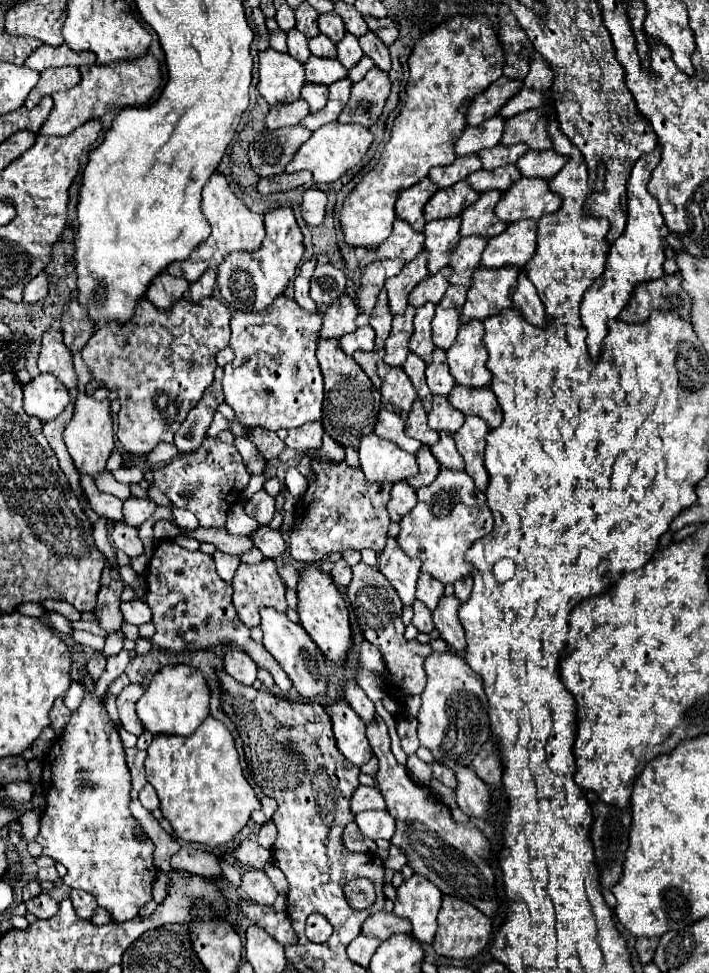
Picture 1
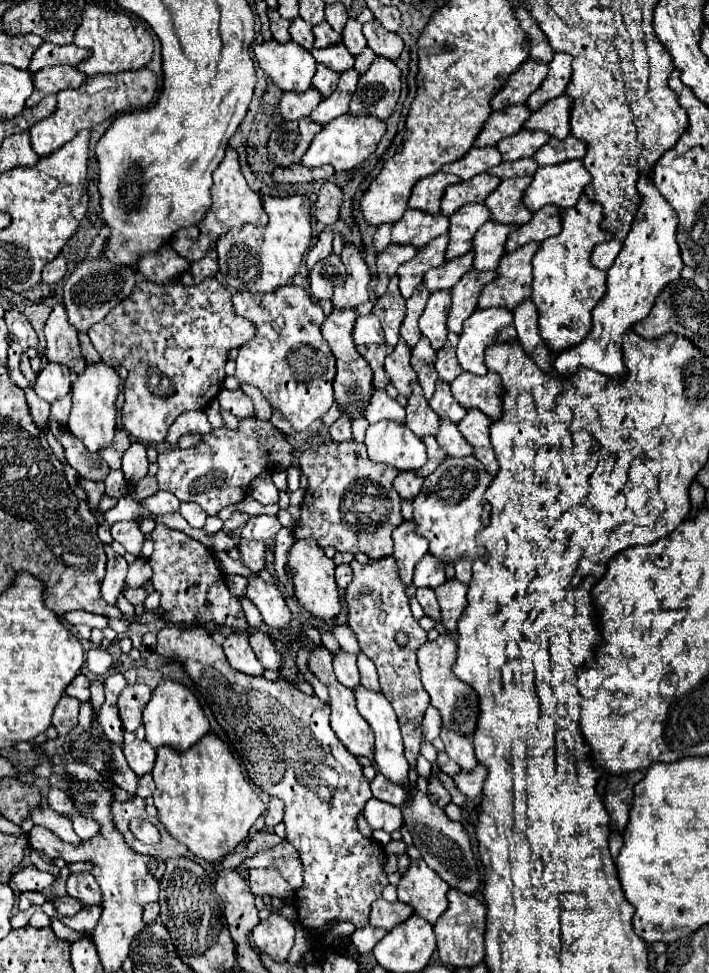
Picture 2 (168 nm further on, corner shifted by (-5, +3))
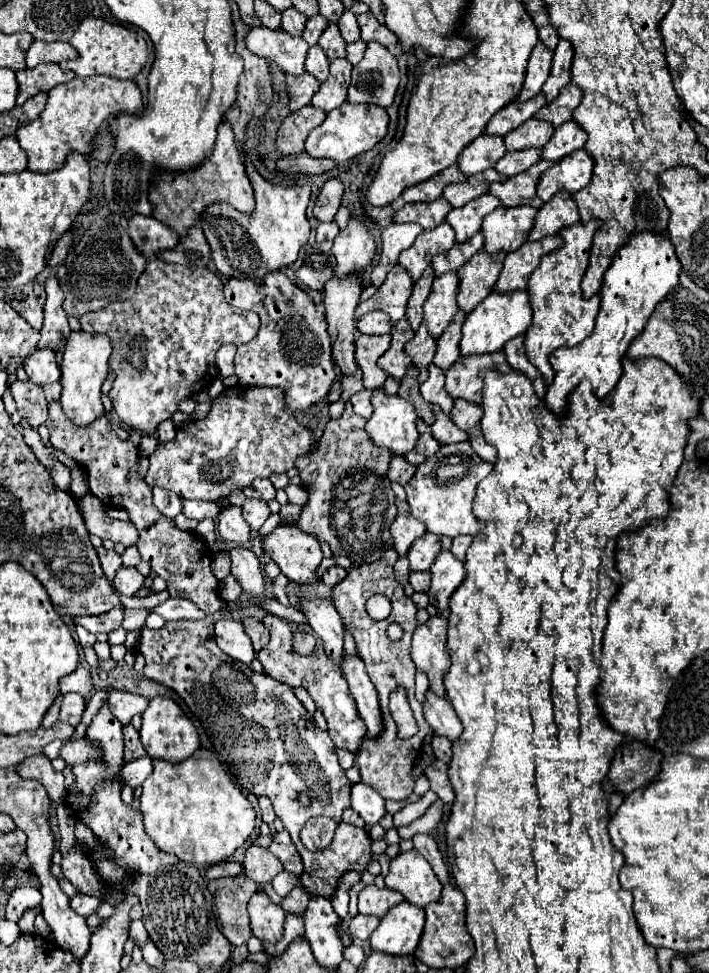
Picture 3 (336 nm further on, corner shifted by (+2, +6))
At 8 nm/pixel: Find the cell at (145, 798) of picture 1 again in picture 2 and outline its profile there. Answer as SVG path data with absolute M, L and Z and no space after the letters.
M143 774L137 778L137 796L139 798L147 798L155 792L155 782L151 774Z

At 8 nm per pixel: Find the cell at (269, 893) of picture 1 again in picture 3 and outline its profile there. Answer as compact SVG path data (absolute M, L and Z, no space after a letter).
M248 847L244 857L244 873L258 885L272 883L272 879L282 871L282 863L268 851L260 847Z

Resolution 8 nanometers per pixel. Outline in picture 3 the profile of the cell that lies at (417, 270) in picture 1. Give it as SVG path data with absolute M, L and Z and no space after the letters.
M440 223L436 229L432 231L422 231L414 245L410 249L406 249L404 253L400 253L398 265L404 267L408 271L408 275L416 281L422 271L430 265L430 259L434 257L434 253L444 253L454 245L454 233L452 227L448 223Z

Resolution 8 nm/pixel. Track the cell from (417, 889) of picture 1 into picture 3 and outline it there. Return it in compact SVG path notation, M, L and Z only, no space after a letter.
M416 849L392 859L384 881L388 889L402 893L404 899L416 907L426 907L432 901L438 901L442 891L430 863Z

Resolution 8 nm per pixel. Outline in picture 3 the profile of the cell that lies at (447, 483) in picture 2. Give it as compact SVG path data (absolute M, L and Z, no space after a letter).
M468 441L442 445L432 457L418 465L414 477L404 487L412 517L422 521L428 533L436 533L440 537L476 535L480 531L480 523L472 513L472 503L476 499L476 485L490 475L490 471L492 465L482 461Z

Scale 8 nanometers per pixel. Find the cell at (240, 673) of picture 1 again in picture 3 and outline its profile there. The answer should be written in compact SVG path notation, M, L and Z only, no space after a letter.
M224 617L216 623L216 641L218 641L218 647L234 661L250 665L252 659L256 657L252 649L252 641L246 635L242 623L234 621L232 617Z

